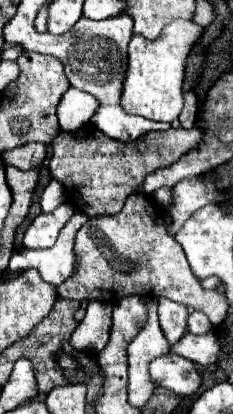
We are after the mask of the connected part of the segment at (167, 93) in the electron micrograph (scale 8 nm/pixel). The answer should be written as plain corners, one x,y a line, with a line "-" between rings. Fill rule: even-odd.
190,20
170,22
158,40
148,40
134,34
128,44
128,70
124,76
124,88
120,96
120,106
126,114
138,114
150,120
172,122
182,110
182,82
186,58
200,38
202,28

